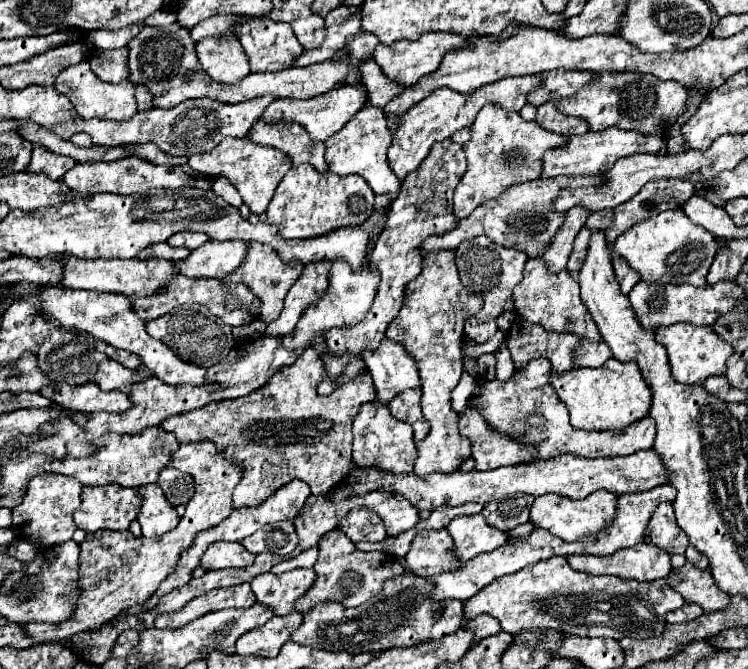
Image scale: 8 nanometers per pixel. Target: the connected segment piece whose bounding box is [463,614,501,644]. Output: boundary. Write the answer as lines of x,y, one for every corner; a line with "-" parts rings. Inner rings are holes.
481,614
481,616
473,618
473,620
465,620
465,622
463,622
463,628
471,630
471,632
475,634
473,644
481,642
481,640
487,638
487,636
495,636
495,634
501,632
499,620
493,618
493,616
489,616
489,614

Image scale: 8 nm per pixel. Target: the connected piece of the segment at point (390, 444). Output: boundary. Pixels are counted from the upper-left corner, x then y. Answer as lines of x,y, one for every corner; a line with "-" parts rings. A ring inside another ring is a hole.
365,404
353,420
353,462
361,468
379,468
393,474
411,474
417,460
413,430
409,424
391,416
387,406
373,408

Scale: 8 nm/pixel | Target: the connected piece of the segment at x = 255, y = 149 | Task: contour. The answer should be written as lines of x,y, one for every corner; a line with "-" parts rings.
225,138
213,152
193,154
189,158
189,166
205,176
223,174
239,190
243,202
255,214
261,214
267,210
267,204
269,204
279,180
291,168
289,156
285,156
283,152
279,152
275,148
253,144
249,138

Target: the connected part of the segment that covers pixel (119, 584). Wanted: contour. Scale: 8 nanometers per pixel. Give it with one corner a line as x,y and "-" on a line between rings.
191,442
181,444
177,450
177,456
173,456
173,468
181,472
189,472
197,484
193,498
187,502
187,510
183,518
179,520
177,528
169,530
163,536
157,538
135,538
131,530
101,530
91,532
81,542
81,558
79,558
79,584
81,584
81,598
77,602
77,608
73,614
61,622
61,624
27,624
23,630
35,644
47,644
55,640
67,640
77,632
97,628
111,618
115,618
121,610
145,602
173,572
173,564
177,564
177,556
185,548
189,548
189,542
193,542
193,536
201,530
207,530
211,526
217,526
225,516
231,512
231,494
235,486
241,480
241,468
235,464
229,464
223,456
217,454
217,448
213,442

